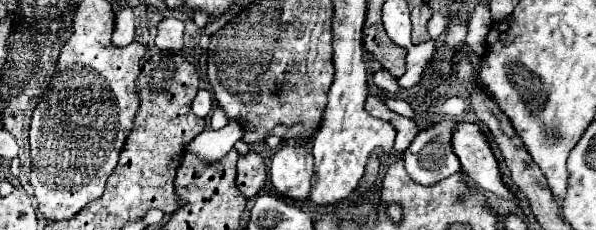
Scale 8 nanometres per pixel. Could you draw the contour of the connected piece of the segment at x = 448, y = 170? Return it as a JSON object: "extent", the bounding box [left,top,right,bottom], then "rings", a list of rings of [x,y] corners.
{"extent":[403,120,461,186],"rings":[[[437,120],[433,126],[423,128],[403,154],[405,170],[417,184],[431,186],[461,170],[451,146],[453,126],[457,126],[457,120]]]}

